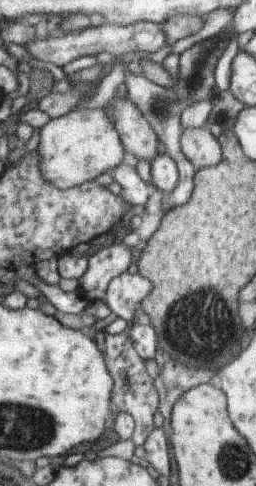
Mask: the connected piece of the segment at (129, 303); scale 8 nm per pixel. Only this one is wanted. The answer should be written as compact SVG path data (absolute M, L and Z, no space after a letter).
M125 272L110 280L103 301L111 312L131 324L135 321L135 306L152 290L153 285L139 273Z

